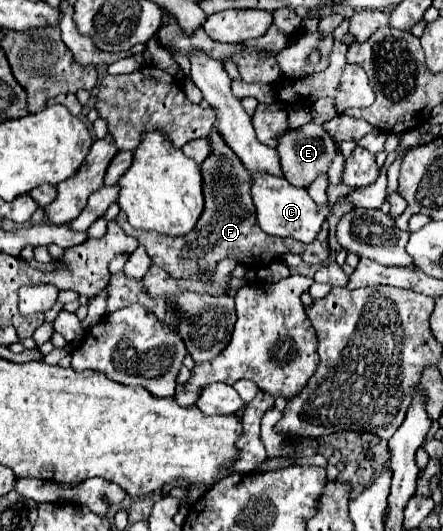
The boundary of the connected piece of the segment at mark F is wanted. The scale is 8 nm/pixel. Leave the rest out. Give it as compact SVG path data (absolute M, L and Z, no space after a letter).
M216 128L212 130L212 134L208 134L208 142L210 142L210 156L200 164L200 172L202 172L202 180L204 180L204 212L198 218L194 230L184 234L184 236L162 236L162 234L156 234L156 232L135 232L131 225L125 221L126 224L123 225L124 232L136 236L138 242L142 246L146 246L146 252L152 258L152 262L156 266L168 270L168 274L172 274L174 278L184 278L184 276L196 274L202 268L214 270L216 264L224 258L236 258L240 264L248 266L248 268L254 268L254 266L258 268L262 264L282 260L284 254L306 252L306 248L310 248L310 246L304 246L304 244L292 242L292 240L280 240L280 238L268 236L260 230L260 226L256 224L256 208L254 208L254 202L252 202L252 196L250 196L250 186L252 186L250 172L244 168L240 158L224 142L224 138L218 134Z

